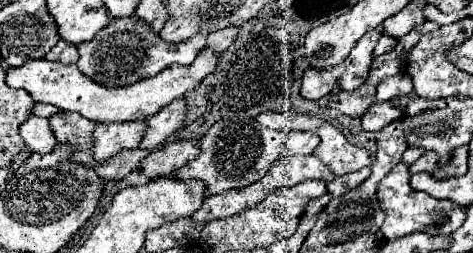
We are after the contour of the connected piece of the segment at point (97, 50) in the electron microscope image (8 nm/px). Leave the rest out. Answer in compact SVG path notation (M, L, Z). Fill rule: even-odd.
M132 17L112 19L92 41L78 45L78 69L92 81L108 85L108 87L124 87L144 77L152 77L170 65L192 65L196 55L206 47L206 33L200 33L184 43L166 43L152 31L146 21Z

